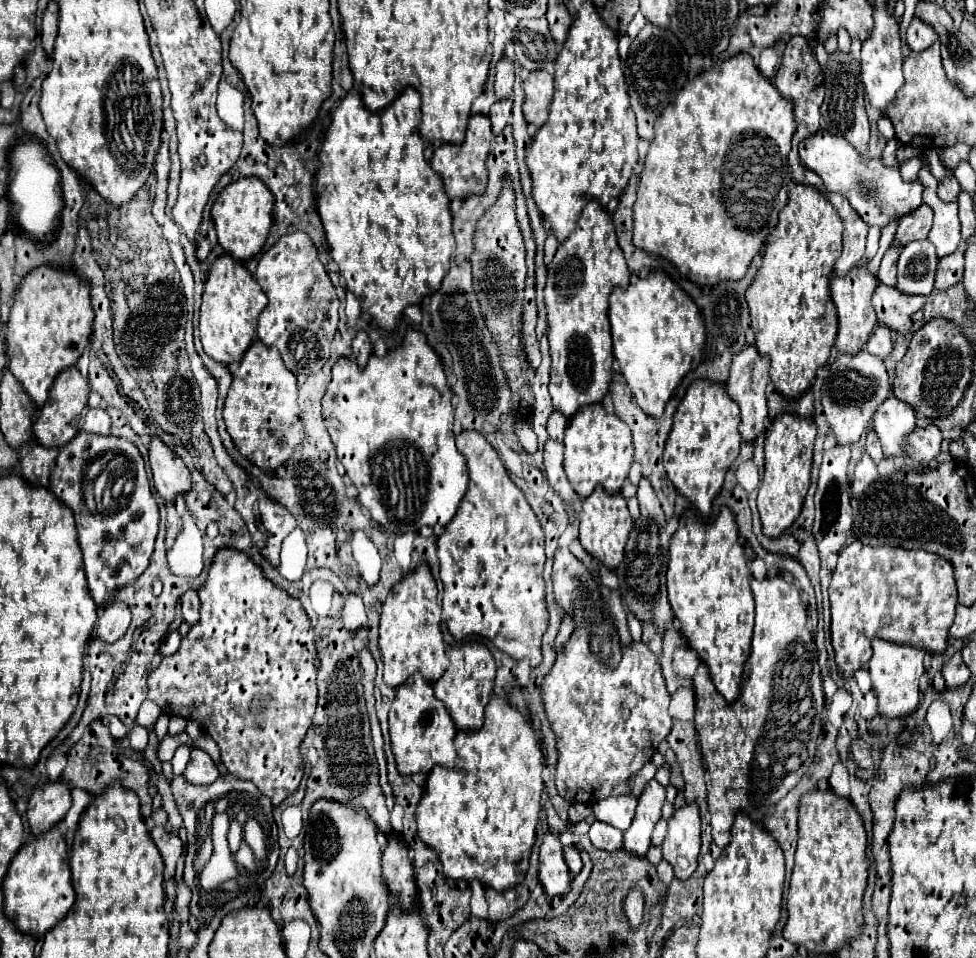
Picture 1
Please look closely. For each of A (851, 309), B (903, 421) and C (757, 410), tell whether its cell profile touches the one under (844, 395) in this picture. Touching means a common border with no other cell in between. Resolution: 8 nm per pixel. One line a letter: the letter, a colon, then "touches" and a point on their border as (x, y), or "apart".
A: touches (849, 353)
B: touches (875, 410)
C: apart

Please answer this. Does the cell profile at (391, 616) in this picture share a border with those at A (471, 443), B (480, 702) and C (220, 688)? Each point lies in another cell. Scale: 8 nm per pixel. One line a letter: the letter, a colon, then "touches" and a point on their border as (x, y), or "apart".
A: touches (441, 612)
B: touches (445, 666)
C: apart

